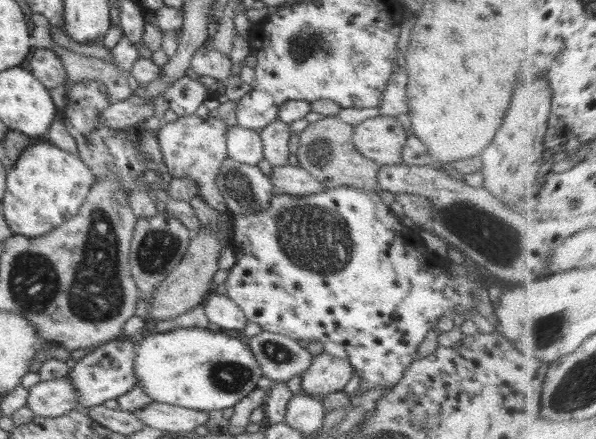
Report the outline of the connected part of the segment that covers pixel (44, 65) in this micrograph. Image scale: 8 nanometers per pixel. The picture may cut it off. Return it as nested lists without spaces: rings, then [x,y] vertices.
[[[35,48],[32,52],[33,57],[27,68],[48,90],[66,83],[68,75],[54,51]]]

